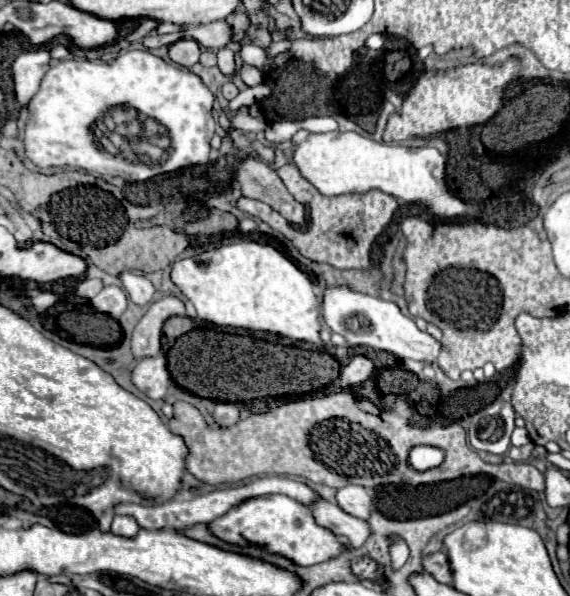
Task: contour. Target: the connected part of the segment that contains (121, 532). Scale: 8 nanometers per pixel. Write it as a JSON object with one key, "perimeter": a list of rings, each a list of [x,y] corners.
{"perimeter":[[[115,515],[113,525],[111,525],[111,533],[119,535],[119,537],[135,537],[139,533],[139,529],[141,529],[139,523],[131,515]]]}

